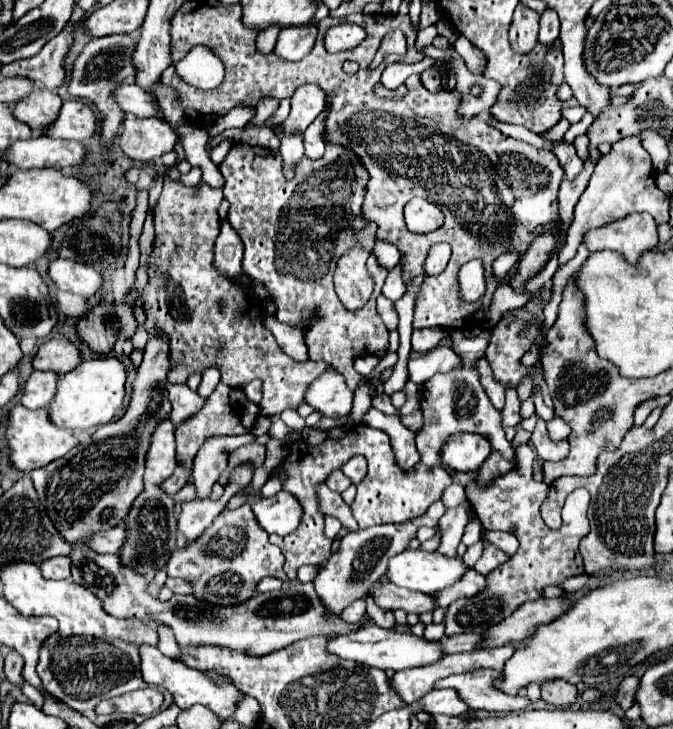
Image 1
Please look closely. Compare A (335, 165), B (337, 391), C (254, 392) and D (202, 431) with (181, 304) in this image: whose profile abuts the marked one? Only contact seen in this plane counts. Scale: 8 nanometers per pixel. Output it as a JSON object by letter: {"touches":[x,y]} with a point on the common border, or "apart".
{"A":{"touches":[323,361]},"B":{"touches":[314,380]},"C":{"touches":[262,386]},"D":{"touches":[227,384]}}

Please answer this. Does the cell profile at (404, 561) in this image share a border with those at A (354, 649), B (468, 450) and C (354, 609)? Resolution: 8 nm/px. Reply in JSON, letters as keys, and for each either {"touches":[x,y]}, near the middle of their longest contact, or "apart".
{"A":"apart","B":"apart","C":"apart"}

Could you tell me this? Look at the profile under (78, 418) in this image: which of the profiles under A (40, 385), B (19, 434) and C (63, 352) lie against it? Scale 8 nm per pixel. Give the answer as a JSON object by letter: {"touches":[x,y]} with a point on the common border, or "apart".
{"A":{"touches":[54,392]},"B":{"touches":[54,423]},"C":{"touches":[70,370]}}

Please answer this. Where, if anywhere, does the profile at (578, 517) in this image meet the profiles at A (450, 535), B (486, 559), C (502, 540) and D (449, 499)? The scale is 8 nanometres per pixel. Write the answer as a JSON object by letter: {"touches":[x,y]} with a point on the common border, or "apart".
{"A":{"touches":[471,505]},"B":{"touches":[498,565]},"C":{"touches":[510,532]},"D":{"touches":[465,493]}}

